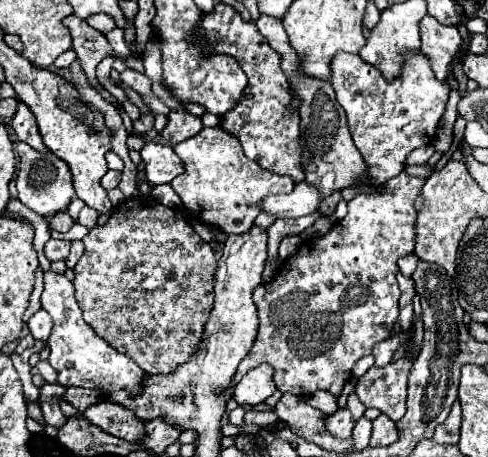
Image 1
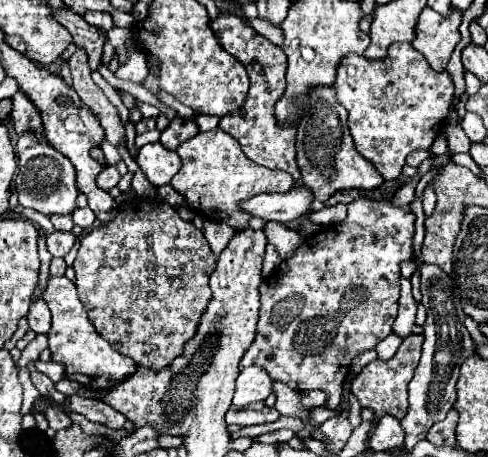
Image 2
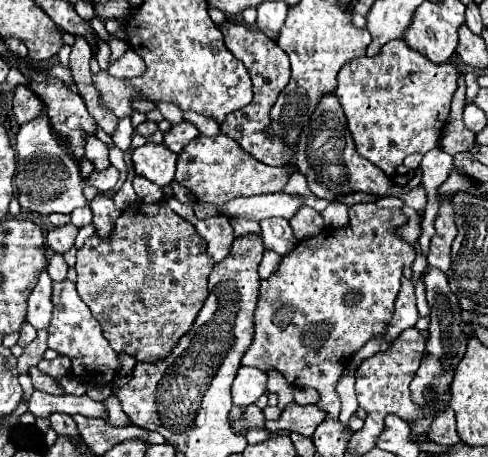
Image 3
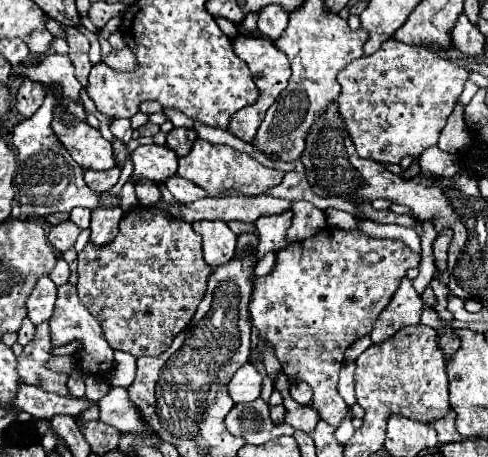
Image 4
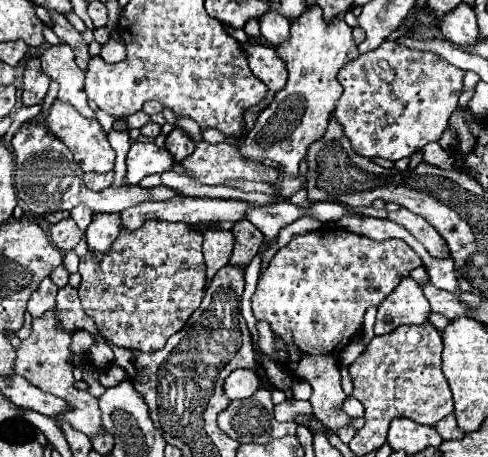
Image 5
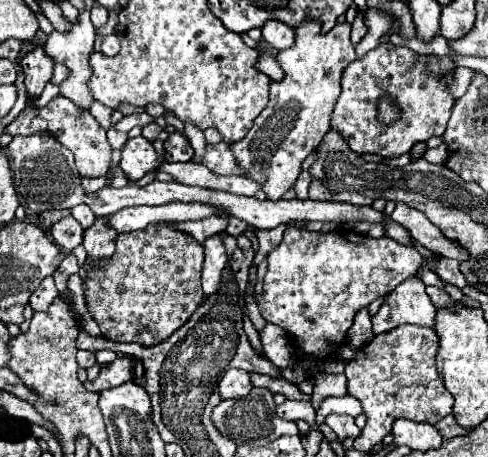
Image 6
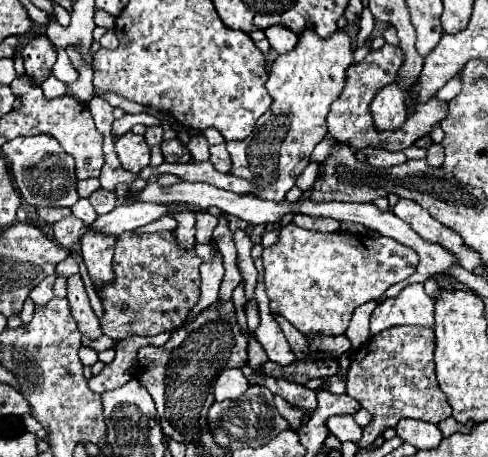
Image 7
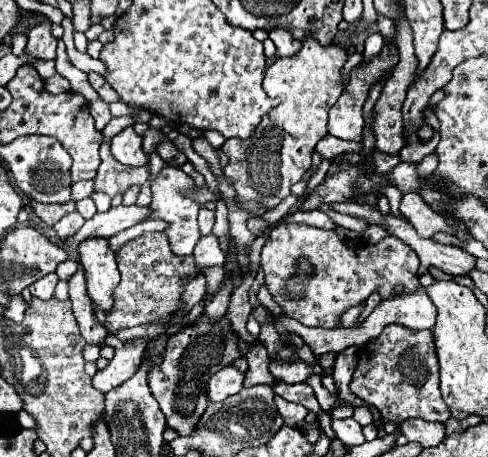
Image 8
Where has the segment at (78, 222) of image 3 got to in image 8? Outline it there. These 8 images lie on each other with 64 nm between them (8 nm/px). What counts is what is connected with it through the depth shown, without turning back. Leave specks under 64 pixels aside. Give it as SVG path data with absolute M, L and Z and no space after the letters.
M84 198L84 200L80 200L80 202L76 202L76 210L88 220L90 216L94 216L96 214L96 204L94 204L94 200L92 198Z

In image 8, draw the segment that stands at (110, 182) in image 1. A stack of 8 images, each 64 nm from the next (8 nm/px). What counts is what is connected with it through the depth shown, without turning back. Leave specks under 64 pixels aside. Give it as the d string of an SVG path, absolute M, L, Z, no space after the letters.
M82 180L72 184L72 200L78 202L82 198L88 198L94 192L94 182L92 180Z

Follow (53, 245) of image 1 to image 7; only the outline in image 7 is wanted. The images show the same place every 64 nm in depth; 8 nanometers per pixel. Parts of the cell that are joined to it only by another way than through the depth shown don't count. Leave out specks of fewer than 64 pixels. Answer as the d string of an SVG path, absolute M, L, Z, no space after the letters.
M66 216L66 218L62 218L60 222L56 222L54 226L54 238L56 238L56 242L60 244L60 246L64 246L64 248L70 248L74 242L78 242L80 240L80 236L84 234L84 222L82 220L78 220L76 216Z

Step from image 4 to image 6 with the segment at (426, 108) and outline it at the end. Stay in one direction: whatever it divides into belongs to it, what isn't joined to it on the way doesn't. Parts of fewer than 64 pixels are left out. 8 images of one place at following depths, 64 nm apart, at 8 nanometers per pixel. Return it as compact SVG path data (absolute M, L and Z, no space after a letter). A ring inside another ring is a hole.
M380 44L344 70L342 94L334 106L330 126L358 154L370 152L382 158L406 154L416 142L444 134L454 104L454 98L446 92L450 82L452 74L438 78L426 70L426 56L418 56L406 46ZM384 94L390 94L402 108L402 118L394 124L380 124L376 120L376 100Z

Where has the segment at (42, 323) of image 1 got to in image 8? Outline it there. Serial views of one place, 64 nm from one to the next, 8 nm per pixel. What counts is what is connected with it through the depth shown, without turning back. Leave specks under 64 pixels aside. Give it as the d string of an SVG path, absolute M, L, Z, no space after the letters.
M48 274L48 276L36 280L30 286L30 294L36 296L36 298L40 298L40 300L48 300L48 298L52 298L56 284L58 284L58 276L56 274Z

